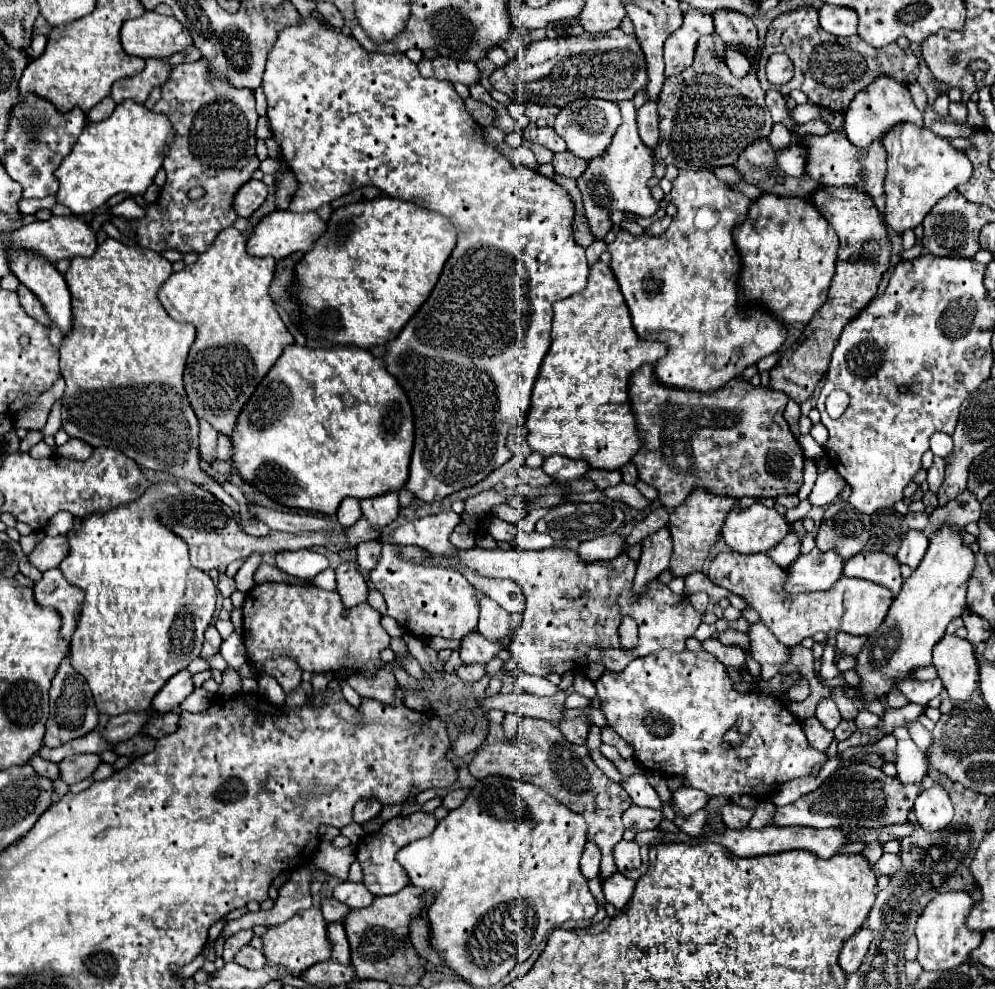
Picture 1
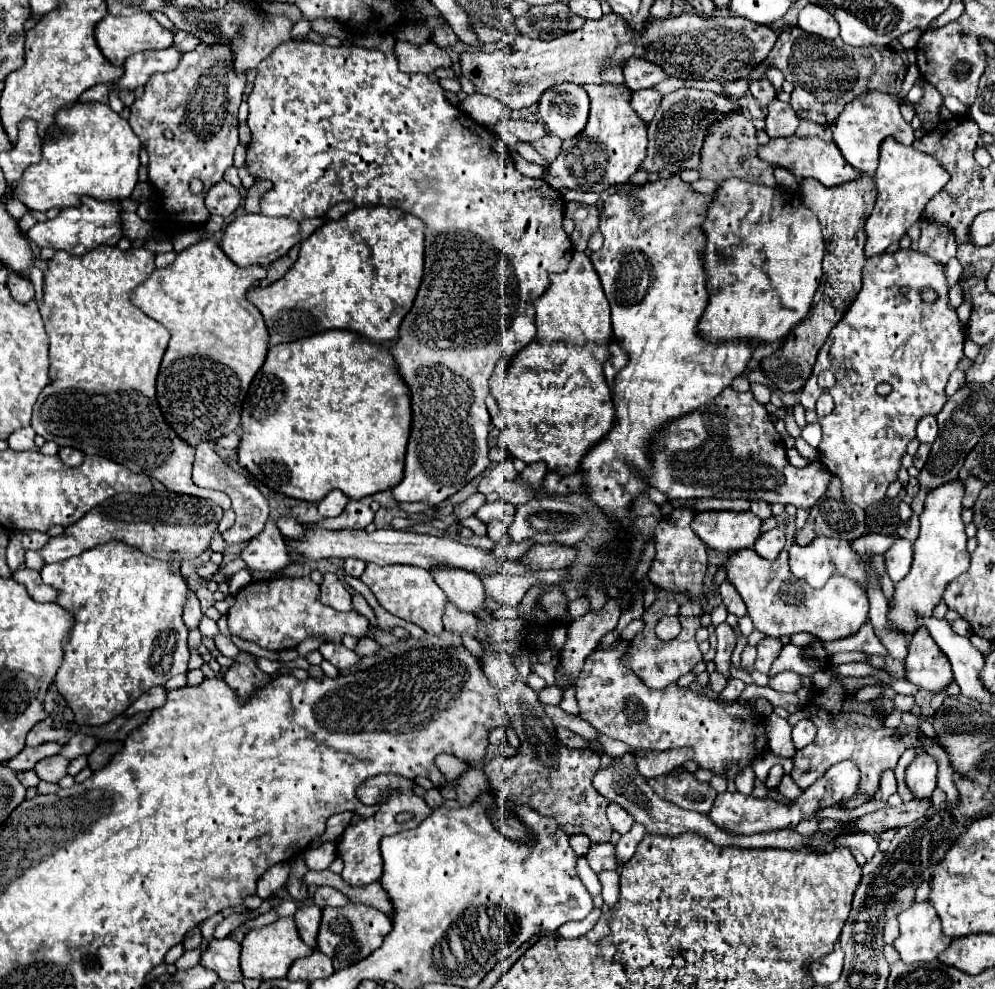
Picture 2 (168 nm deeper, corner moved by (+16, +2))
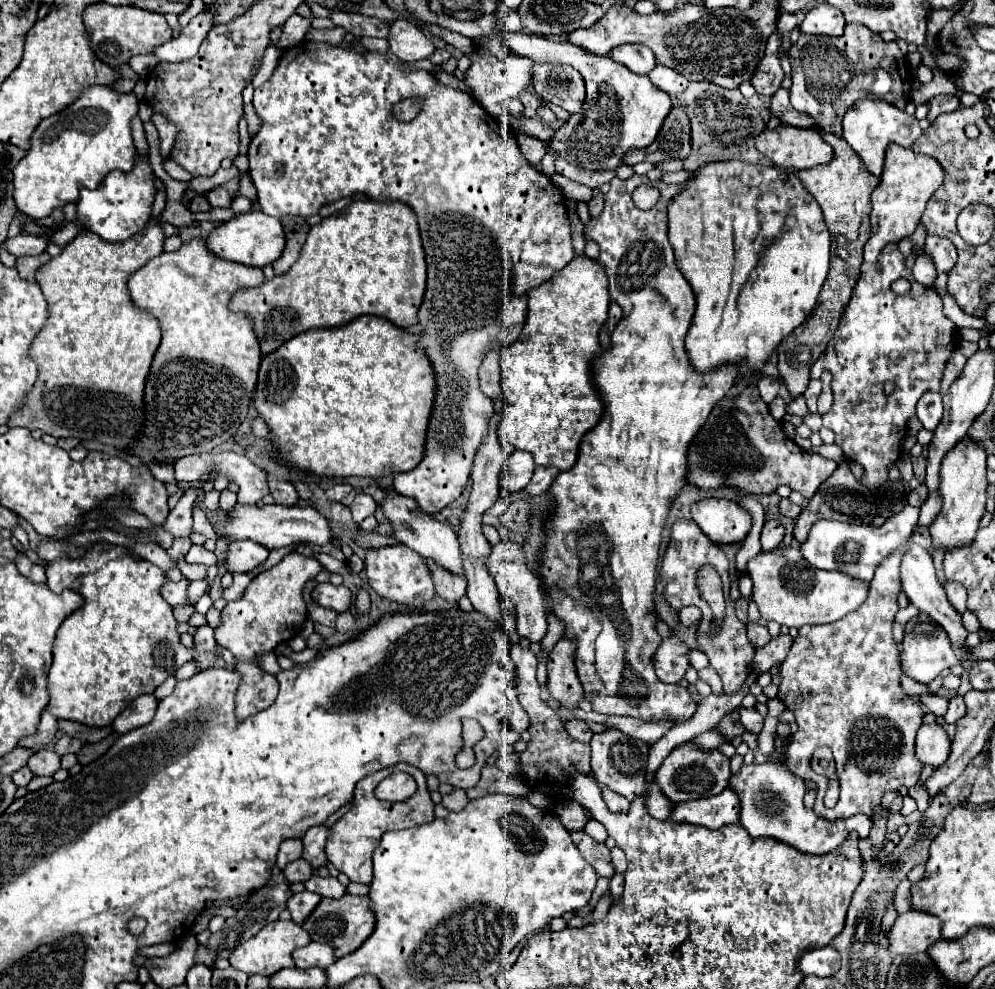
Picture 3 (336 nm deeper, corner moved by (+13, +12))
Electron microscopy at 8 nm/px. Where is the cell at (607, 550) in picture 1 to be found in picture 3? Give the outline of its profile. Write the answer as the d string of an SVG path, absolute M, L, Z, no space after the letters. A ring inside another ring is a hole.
M501 541L499 545L491 549L487 563L489 563L489 573L493 575L499 593L507 595L517 609L517 633L521 637L527 637L529 641L541 641L547 633L547 603L543 605L543 595L539 593L539 579L525 561L523 545Z

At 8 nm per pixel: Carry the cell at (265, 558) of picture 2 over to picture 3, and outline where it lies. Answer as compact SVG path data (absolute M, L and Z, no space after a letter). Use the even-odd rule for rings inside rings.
M245 539L245 541L233 541L229 545L229 553L227 553L227 571L229 573L247 573L253 567L265 563L265 559L269 557L269 549Z

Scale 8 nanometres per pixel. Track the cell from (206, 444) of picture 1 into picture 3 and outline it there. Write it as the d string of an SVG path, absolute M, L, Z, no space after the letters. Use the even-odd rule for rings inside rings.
M221 451L221 453L197 453L197 455L187 455L181 461L175 461L175 477L177 483L191 483L191 481L203 481L211 479L211 475L217 477L227 477L231 483L239 485L237 491L237 503L239 505L257 505L257 501L261 501L265 495L269 495L269 483L267 483L267 473L263 469L259 469L253 461L249 461L245 455L235 453L235 451Z

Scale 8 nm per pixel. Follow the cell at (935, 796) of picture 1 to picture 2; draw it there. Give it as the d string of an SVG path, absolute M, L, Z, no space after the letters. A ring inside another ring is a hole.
M918 751L914 761L906 769L906 783L916 797L930 797L936 789L936 771L938 763L926 751Z

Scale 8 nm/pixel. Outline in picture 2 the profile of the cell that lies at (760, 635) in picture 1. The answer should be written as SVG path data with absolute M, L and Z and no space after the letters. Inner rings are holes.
M766 637L766 639L758 645L758 657L756 657L756 663L754 663L756 671L760 671L760 673L768 673L772 661L780 655L780 649L782 649L780 639Z

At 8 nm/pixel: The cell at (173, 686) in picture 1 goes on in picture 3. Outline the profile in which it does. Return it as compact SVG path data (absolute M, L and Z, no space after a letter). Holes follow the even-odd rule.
M147 693L143 697L137 697L135 701L131 701L131 705L127 705L127 709L113 721L113 729L117 733L125 733L131 729L137 729L139 725L145 725L153 719L155 711L157 711L157 697L153 693Z

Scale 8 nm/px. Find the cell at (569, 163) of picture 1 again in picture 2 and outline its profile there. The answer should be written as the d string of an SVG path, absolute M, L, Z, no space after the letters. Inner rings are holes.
M546 133L544 139L536 139L536 143L532 143L532 147L534 147L548 163L552 163L552 161L558 157L560 145L562 145L562 141L556 139L556 135L552 135L552 133Z

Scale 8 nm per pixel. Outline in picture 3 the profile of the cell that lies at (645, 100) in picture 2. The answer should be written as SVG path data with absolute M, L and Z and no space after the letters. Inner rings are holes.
M657 65L657 67L649 73L649 79L651 79L651 83L653 83L657 89L665 91L669 97L679 97L679 95L685 91L687 83L689 83L683 75L675 73L673 69L669 69L669 67L665 67L665 65Z

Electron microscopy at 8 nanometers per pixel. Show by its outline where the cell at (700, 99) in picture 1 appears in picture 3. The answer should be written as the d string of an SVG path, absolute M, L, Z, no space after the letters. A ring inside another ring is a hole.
M675 103L659 129L655 143L649 145L647 149L637 149L635 153L627 153L623 161L627 165L637 165L641 161L657 165L671 159L685 159L689 155L691 155L691 123L687 107Z

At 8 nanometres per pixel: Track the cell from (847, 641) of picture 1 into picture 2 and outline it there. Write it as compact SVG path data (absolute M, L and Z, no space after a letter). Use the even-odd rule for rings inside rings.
M870 621L864 623L864 627L840 641L832 641L826 643L826 649L830 653L838 653L838 651L862 651L862 653L870 653L870 655L888 655L888 649L882 645L882 641L874 635L874 629L870 625Z

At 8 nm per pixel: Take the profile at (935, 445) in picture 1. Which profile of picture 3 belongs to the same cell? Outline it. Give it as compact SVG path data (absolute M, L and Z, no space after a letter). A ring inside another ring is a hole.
M925 393L917 405L917 417L925 429L935 429L943 417L943 405L939 393Z

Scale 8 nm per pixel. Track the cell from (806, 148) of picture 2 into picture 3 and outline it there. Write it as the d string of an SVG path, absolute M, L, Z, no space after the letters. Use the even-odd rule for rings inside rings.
M779 125L773 131L765 129L759 133L755 145L779 167L811 169L833 159L833 147L827 145L815 129Z

